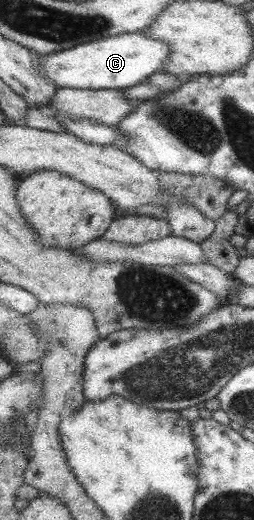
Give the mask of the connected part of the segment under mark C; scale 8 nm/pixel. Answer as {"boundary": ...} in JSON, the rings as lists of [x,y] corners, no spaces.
{"boundary":[[[146,32],[127,33],[41,55],[39,71],[61,89],[126,90],[163,71],[169,54],[166,43],[153,39]]]}

